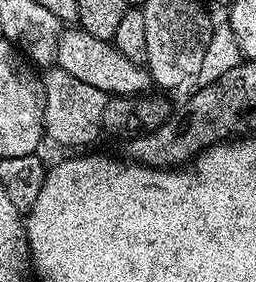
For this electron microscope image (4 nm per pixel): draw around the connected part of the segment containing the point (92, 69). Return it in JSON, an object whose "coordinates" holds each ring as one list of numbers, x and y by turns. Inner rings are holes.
{"coordinates":[[81,29,63,30,56,49,56,67,64,73,72,73,72,77,84,81,84,85,93,85,105,91,110,97,140,95,149,92,152,87,150,72,143,64,128,61,128,57,124,57,124,53,120,53,111,40,92,37,92,33]]}

